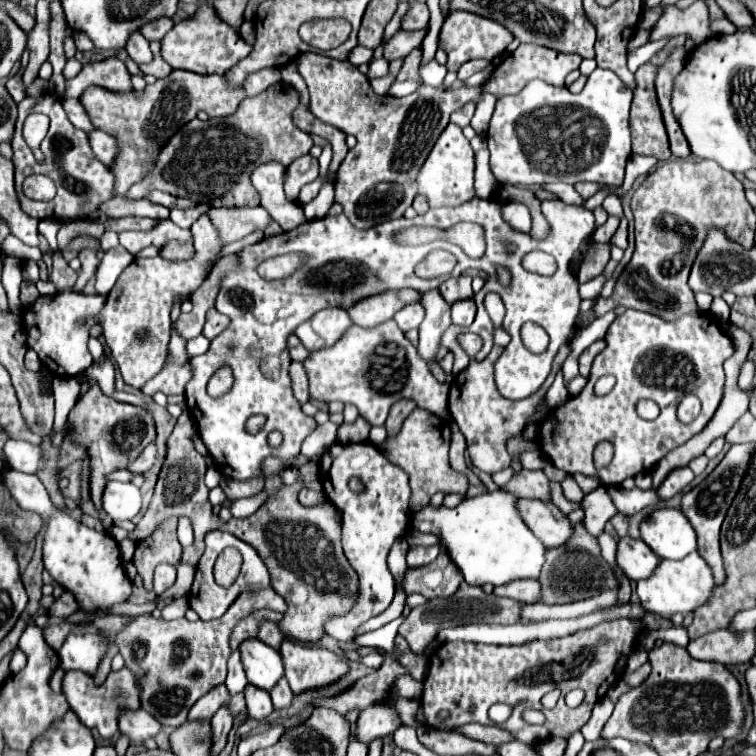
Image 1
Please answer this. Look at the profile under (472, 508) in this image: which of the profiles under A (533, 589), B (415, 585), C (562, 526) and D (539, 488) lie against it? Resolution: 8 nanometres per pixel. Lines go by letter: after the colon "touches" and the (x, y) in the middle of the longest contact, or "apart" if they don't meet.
A: touches (517, 580)
B: touches (453, 562)
C: touches (529, 527)
D: touches (512, 492)

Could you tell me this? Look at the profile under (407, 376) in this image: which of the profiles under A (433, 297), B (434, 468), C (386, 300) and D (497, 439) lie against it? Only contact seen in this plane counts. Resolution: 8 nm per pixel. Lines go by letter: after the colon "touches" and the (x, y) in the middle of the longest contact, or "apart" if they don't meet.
A: touches (421, 356)
B: touches (431, 413)
C: touches (372, 327)
D: touches (447, 400)

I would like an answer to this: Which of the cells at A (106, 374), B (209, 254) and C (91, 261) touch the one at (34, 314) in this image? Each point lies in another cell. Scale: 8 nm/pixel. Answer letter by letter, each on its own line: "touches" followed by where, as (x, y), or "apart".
A: touches (87, 368)
B: touches (99, 310)
C: touches (70, 291)

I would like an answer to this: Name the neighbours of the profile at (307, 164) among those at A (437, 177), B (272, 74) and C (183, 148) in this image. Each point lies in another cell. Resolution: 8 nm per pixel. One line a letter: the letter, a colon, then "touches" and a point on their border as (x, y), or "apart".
A: apart
B: apart
C: touches (296, 159)

